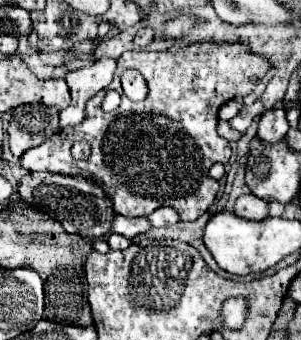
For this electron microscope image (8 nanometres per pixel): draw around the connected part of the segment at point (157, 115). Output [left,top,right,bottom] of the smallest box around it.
[20,43,272,221]

